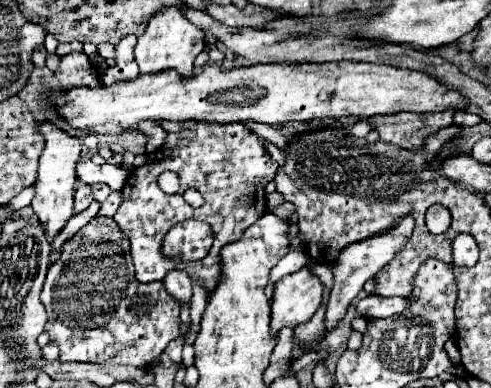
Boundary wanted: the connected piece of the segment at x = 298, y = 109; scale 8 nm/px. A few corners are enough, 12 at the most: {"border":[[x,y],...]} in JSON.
{"border":[[367,62],[205,66],[53,98],[75,128],[461,110]]}

